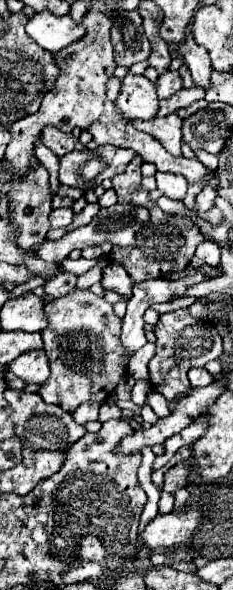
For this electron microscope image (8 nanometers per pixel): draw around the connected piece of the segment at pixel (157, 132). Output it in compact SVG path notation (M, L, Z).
M172 113L164 117L155 117L151 120L133 120L132 125L152 137L156 137L164 149L168 149L172 155L180 155L180 145L182 145L182 119Z

